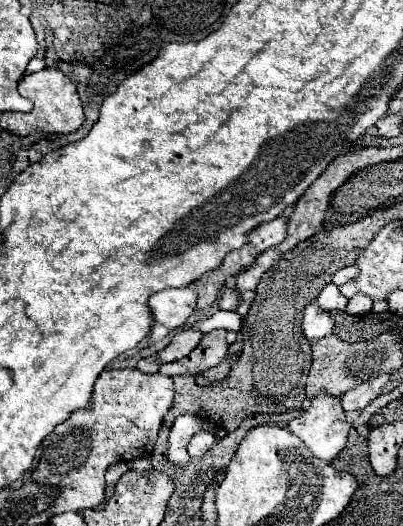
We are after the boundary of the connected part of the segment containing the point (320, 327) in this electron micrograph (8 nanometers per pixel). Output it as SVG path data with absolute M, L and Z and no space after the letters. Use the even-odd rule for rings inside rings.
M312 301L306 309L304 309L304 317L302 317L302 329L304 329L304 335L312 341L312 339L320 339L320 337L326 337L332 333L332 317L328 311L320 309L316 305L316 301Z

